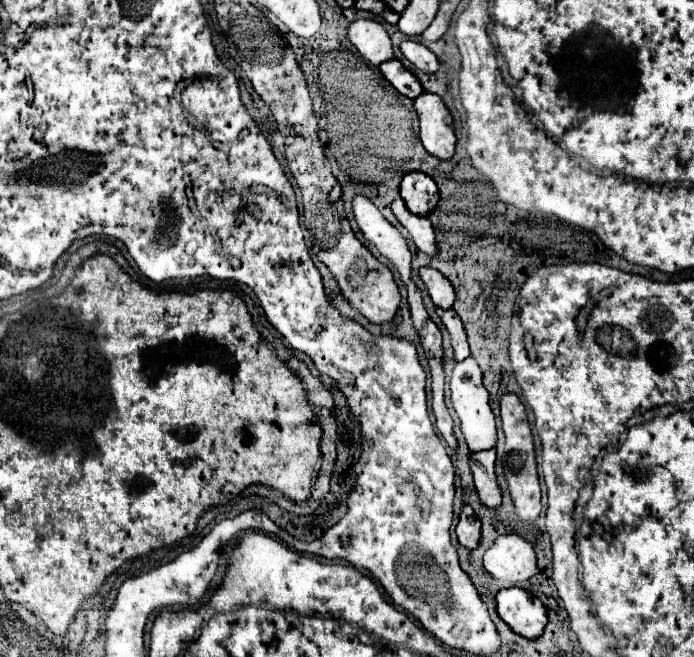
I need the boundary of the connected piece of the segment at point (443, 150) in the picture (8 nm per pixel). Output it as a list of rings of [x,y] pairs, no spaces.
[[[422,93],[414,99],[414,109],[420,117],[420,141],[436,159],[452,159],[456,135],[452,115],[434,93]]]

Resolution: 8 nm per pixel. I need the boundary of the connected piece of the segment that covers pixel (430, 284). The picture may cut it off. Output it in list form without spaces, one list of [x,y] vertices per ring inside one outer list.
[[[422,267],[418,271],[418,275],[424,281],[424,285],[432,297],[432,303],[440,309],[450,309],[454,303],[454,289],[452,289],[450,281],[432,267]]]

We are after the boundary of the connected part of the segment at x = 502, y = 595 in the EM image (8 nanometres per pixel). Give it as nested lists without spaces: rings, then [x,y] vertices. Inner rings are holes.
[[[510,587],[496,593],[496,611],[498,617],[518,635],[532,639],[542,635],[548,621],[546,607],[532,593]]]

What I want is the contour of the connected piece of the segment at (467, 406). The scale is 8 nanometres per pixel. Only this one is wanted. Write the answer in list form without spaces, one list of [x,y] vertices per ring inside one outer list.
[[[472,357],[454,365],[450,391],[452,391],[452,405],[456,409],[456,415],[460,417],[460,425],[462,425],[462,433],[468,443],[468,449],[470,451],[492,449],[496,445],[496,421],[488,405],[488,391],[482,385],[482,371]]]

